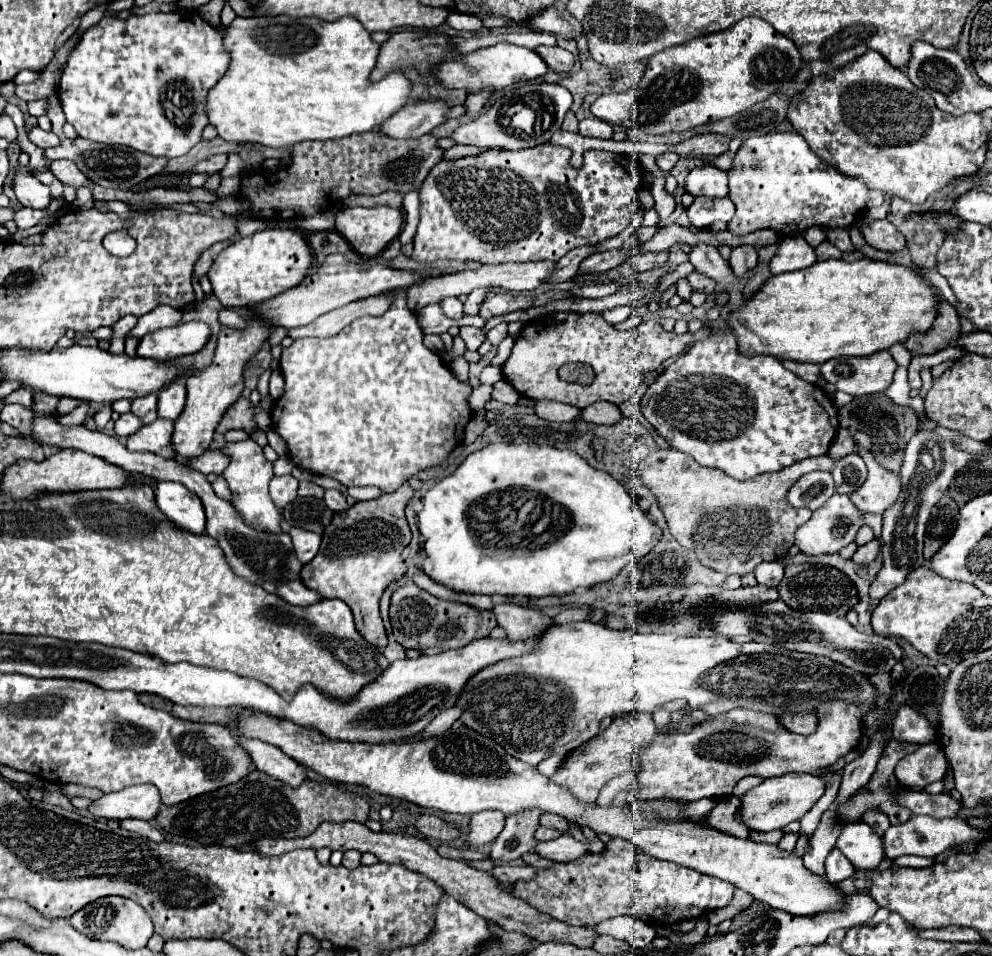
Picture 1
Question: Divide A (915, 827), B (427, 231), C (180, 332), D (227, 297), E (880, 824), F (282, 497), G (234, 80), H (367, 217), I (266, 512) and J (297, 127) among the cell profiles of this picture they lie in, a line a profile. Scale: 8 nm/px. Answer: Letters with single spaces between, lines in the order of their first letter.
A
B
C
D
E
F
G J
H
I

